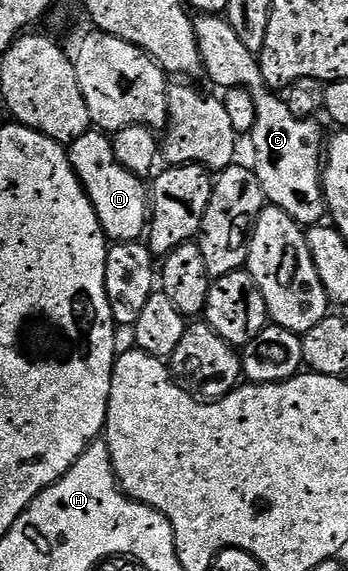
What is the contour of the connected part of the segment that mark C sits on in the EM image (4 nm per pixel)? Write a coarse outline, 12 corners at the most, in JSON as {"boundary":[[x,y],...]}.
{"boundary":[[194,16],[204,76],[244,87],[266,202],[322,224],[321,129],[224,16]]}

